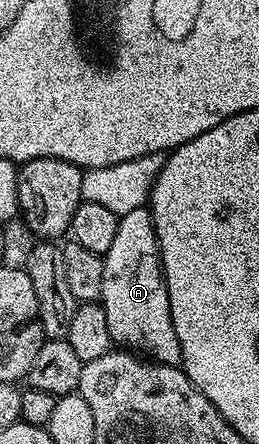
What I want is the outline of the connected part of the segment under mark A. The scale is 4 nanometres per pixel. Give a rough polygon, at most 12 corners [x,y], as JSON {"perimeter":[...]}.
{"perimeter":[[147,206],[102,258],[113,344],[180,367]]}

